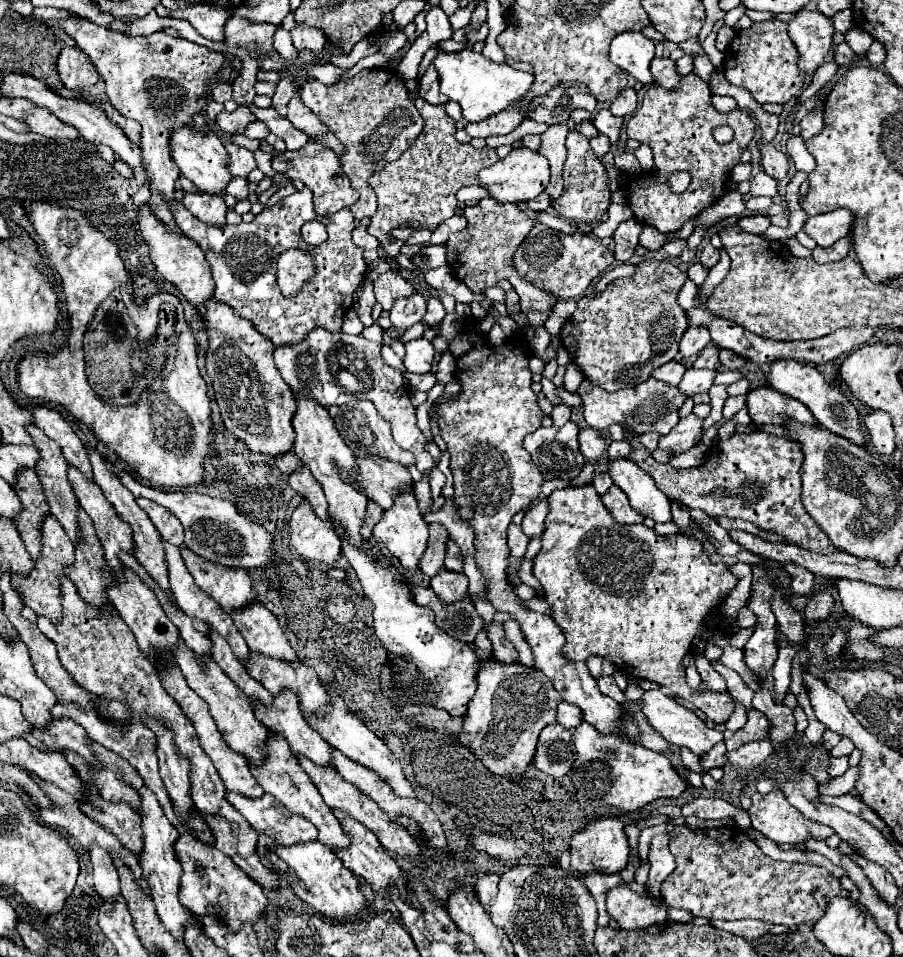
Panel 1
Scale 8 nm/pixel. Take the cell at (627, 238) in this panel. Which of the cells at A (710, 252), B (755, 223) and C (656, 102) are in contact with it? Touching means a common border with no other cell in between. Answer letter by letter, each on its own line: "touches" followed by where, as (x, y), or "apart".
A: apart
B: apart
C: touches (638, 220)

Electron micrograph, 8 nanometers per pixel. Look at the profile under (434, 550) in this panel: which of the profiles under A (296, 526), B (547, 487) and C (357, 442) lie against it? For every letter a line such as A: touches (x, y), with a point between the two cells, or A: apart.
A: apart
B: apart
C: apart

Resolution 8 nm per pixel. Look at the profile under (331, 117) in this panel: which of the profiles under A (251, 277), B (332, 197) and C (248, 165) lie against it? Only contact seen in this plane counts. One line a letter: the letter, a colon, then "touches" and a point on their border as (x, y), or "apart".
A: touches (351, 212)
B: touches (349, 181)
C: apart

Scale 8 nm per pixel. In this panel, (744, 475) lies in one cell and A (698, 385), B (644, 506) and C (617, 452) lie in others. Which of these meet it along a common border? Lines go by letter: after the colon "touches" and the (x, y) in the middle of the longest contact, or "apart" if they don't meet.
A: apart
B: touches (651, 477)
C: touches (631, 447)

